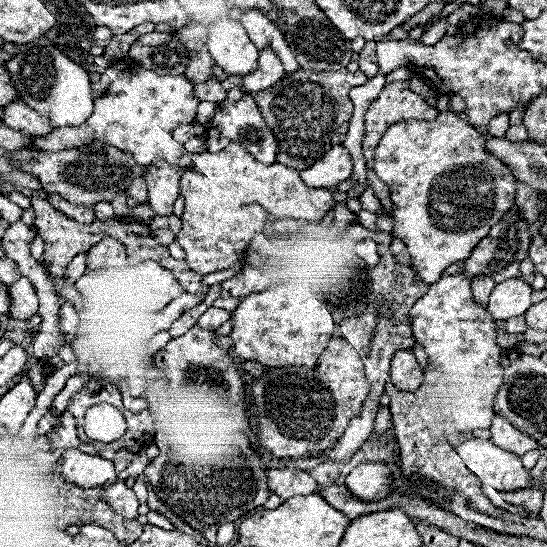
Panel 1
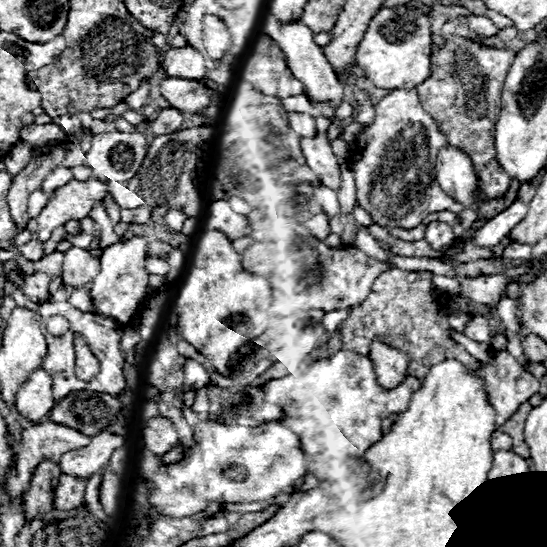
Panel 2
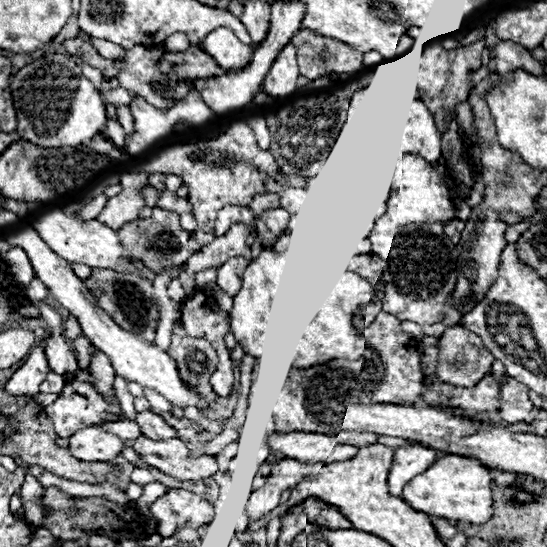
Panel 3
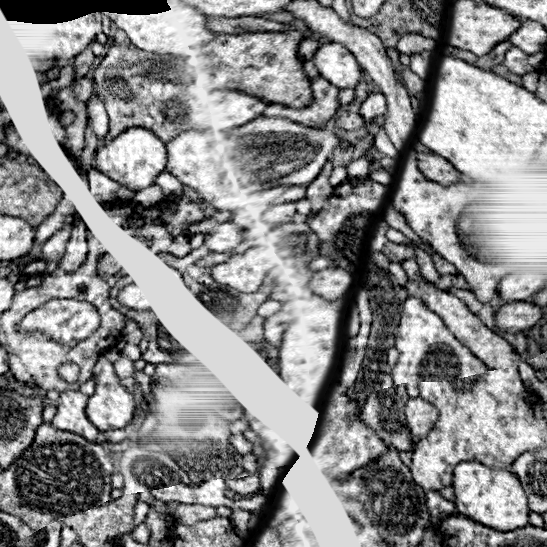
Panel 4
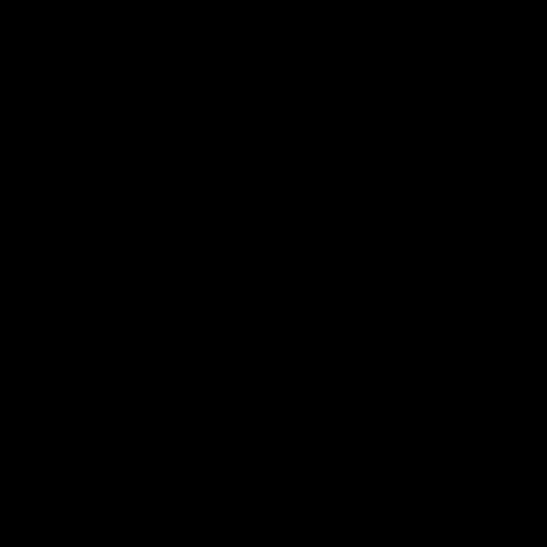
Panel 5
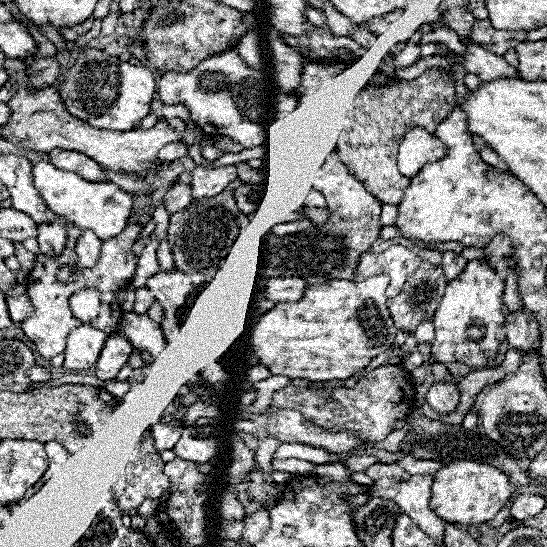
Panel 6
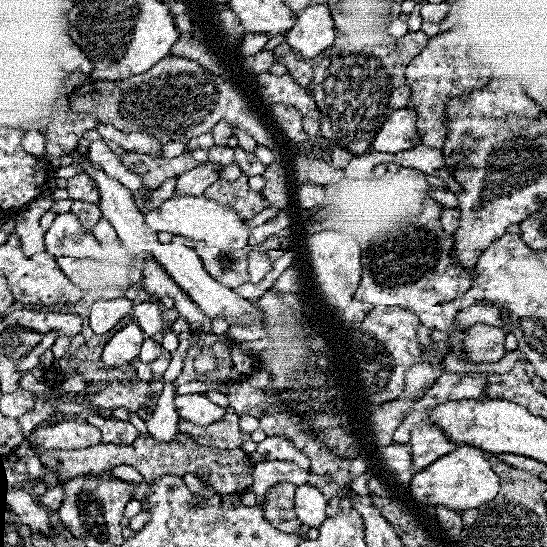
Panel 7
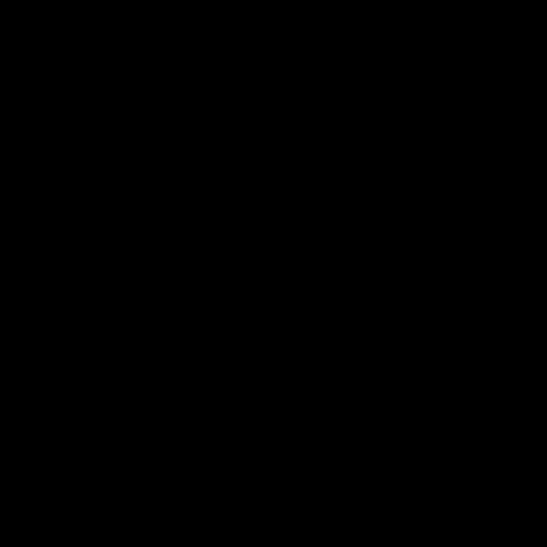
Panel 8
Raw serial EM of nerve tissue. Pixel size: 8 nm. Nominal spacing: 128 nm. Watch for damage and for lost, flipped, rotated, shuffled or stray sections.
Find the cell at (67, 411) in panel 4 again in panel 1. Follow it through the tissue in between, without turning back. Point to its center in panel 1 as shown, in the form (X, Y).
(2, 372)

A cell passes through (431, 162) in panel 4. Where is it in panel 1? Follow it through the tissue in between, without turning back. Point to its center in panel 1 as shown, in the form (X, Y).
(337, 166)

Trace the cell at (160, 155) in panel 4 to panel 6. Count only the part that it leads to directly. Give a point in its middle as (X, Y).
(109, 94)

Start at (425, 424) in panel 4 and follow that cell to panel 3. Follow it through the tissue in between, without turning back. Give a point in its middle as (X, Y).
(464, 359)

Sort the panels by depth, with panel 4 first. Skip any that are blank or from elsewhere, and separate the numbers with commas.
4, 2, 6, 3, 7, 1

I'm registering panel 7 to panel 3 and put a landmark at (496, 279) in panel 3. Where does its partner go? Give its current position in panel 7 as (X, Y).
(486, 267)

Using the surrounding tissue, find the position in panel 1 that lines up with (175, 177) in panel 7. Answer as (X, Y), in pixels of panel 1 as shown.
(99, 237)

